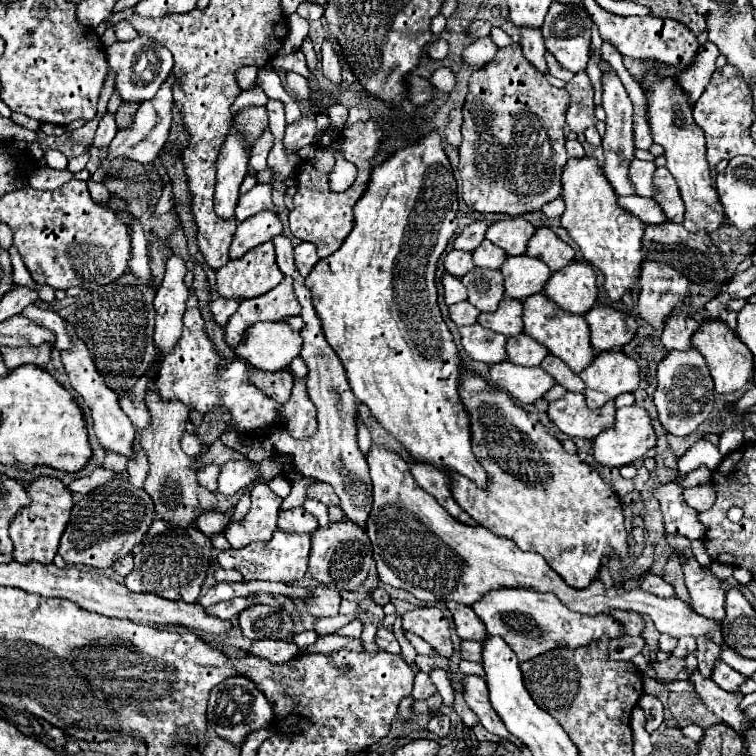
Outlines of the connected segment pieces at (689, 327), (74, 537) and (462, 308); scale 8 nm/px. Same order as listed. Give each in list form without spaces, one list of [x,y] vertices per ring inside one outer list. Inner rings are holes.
[[[675,315],[667,319],[661,343],[667,351],[689,351],[691,349],[691,335],[697,331],[699,323],[695,319],[689,319],[687,315]]]
[[[107,451],[103,467],[117,471],[119,477],[95,487],[73,505],[71,519],[59,545],[59,555],[67,561],[67,565],[89,565],[95,569],[111,567],[113,561],[125,557],[137,543],[143,541],[145,533],[157,517],[153,499],[145,493],[145,489],[135,489],[129,483],[127,459],[121,459],[121,455]]]
[[[461,301],[461,303],[455,303],[449,307],[449,317],[451,321],[461,327],[461,325],[473,325],[477,323],[477,317],[479,317],[479,309],[473,307],[469,301]]]

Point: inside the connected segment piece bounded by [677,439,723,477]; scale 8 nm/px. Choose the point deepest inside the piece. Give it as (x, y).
(702, 452)

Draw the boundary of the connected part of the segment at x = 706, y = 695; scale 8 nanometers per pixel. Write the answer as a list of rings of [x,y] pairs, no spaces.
[[[695,671],[689,681],[695,685],[695,693],[705,701],[705,705],[723,719],[723,723],[727,723],[729,727],[733,727],[737,733],[743,735],[743,731],[747,731],[751,727],[749,721],[745,721],[743,711],[737,709],[739,701],[743,699],[741,693],[727,693],[721,691],[721,687],[717,687],[713,683],[713,679],[705,679],[701,677],[699,671]]]

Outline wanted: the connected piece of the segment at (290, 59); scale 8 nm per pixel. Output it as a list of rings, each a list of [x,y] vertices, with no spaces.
[[[295,51],[295,53],[289,53],[289,55],[277,55],[273,59],[273,67],[275,69],[285,69],[285,71],[295,71],[299,75],[303,75],[309,85],[311,85],[311,91],[319,91],[319,85],[317,85],[317,79],[315,75],[307,69],[307,63],[305,63],[305,55],[301,51]]]

